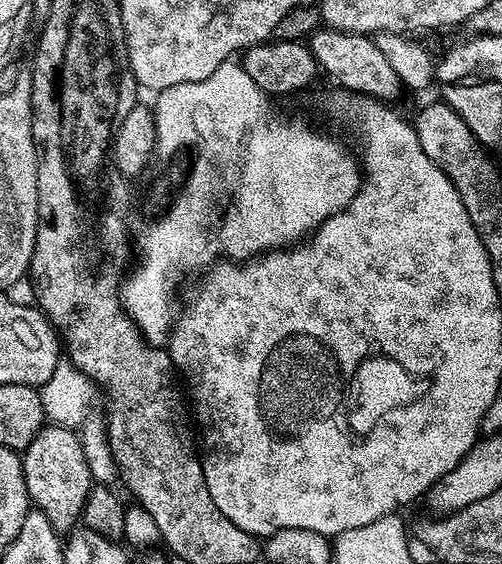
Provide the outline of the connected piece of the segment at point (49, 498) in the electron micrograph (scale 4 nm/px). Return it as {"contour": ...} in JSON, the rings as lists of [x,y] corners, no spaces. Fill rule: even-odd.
{"contour":[[[45,425],[22,454],[22,469],[31,505],[44,513],[59,533],[69,533],[81,521],[82,507],[94,485],[81,437],[71,427]]]}

